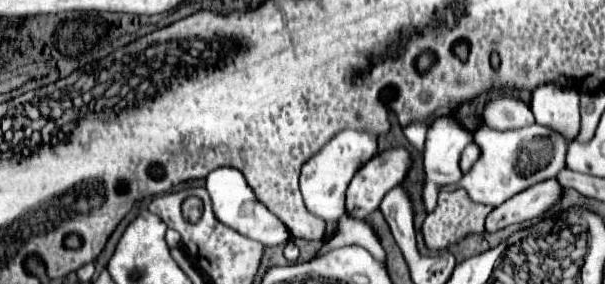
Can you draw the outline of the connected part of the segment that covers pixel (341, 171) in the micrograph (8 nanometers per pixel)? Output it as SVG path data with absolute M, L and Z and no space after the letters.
M343 130L325 144L313 158L309 158L301 168L301 194L305 206L315 216L325 222L335 222L345 214L345 190L353 174L377 154L377 136L363 130Z

